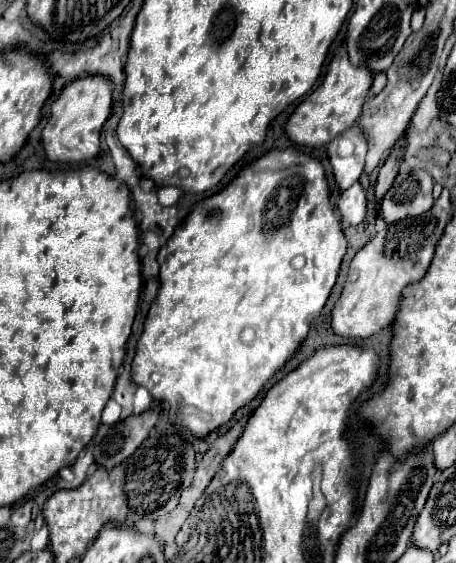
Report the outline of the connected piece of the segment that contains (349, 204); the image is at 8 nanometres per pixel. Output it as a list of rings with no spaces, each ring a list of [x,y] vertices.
[[[356,181],[352,187],[340,193],[336,203],[340,217],[344,223],[360,225],[366,219],[366,191],[362,189],[360,181]]]

